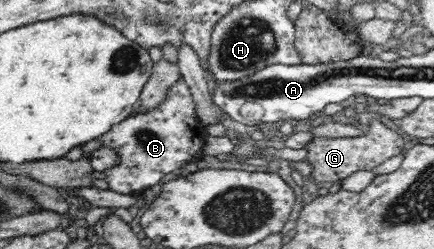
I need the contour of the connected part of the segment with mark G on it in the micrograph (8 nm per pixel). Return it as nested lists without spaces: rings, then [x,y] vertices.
[[[372,115],[369,128],[361,135],[344,138],[314,138],[306,148],[308,155],[306,162],[314,166],[311,176],[320,183],[342,182],[359,170],[372,171],[378,164],[386,162],[388,158],[402,154],[404,142],[397,131],[384,124],[384,118]]]

